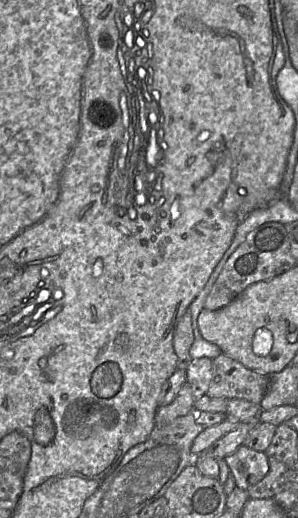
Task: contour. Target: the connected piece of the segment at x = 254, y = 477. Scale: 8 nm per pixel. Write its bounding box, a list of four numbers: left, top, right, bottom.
[224,444,269,489]

